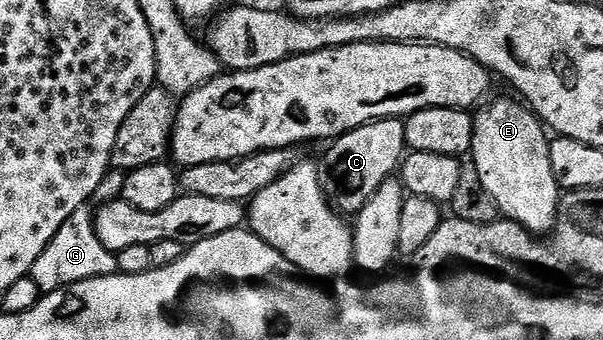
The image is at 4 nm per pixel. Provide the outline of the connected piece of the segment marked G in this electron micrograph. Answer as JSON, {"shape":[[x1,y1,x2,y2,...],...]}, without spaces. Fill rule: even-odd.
{"shape":[[83,205,76,210,71,220,67,220,67,224,63,224,63,228,55,232,51,244,43,248,43,256,35,260,31,276,35,284,39,284,42,294,50,294,71,284,79,284,79,280,91,280,118,273,117,255,103,248,103,244,99,244,99,236,95,236,93,223,94,211,89,209,88,205]]}

